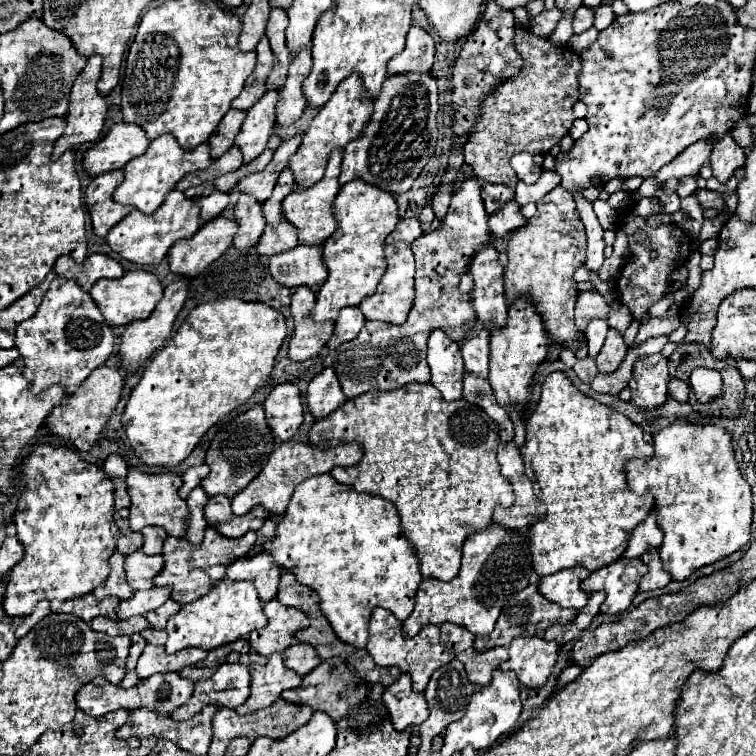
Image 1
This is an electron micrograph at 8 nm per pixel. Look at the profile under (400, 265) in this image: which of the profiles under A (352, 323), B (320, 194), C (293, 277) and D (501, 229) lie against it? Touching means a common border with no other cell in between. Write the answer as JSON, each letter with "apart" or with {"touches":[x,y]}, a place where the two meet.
{"A":{"touches":[362,313]},"B":"apart","C":"apart","D":"apart"}

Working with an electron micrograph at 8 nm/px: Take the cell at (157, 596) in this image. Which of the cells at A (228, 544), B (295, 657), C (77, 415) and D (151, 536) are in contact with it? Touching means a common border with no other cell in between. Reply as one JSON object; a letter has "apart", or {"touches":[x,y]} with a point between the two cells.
{"A":{"touches":[166,586]},"B":"apart","C":"apart","D":"apart"}

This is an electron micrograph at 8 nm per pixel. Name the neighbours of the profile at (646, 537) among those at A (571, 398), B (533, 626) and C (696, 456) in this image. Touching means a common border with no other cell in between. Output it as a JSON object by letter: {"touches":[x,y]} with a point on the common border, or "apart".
{"A":{"touches":[635,528]},"B":"apart","C":{"touches":[659,527]}}

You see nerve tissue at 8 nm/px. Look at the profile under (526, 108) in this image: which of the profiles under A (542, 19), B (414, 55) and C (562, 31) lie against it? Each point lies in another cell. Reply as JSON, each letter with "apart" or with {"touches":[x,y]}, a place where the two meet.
{"A":{"touches":[537,35]},"B":"apart","C":{"touches":[554,44]}}

